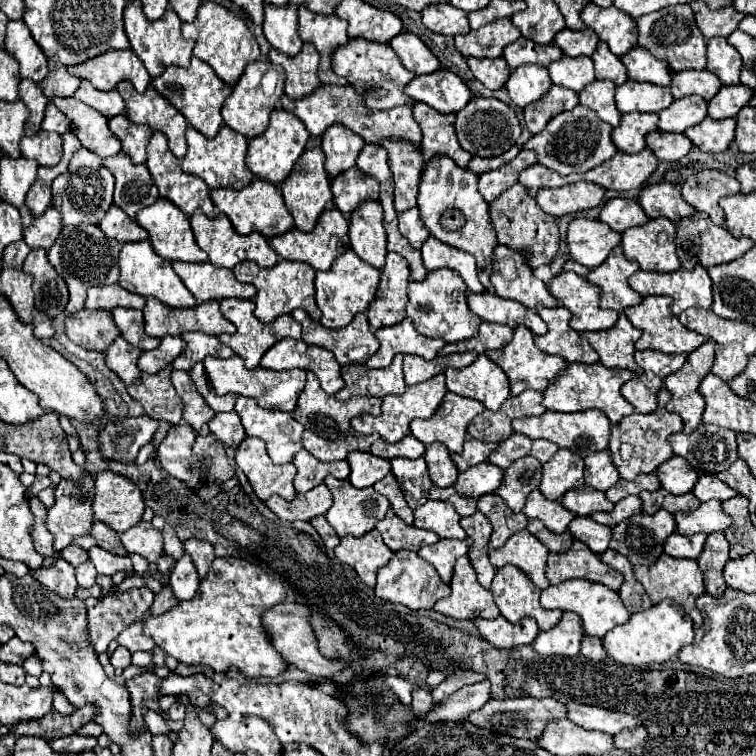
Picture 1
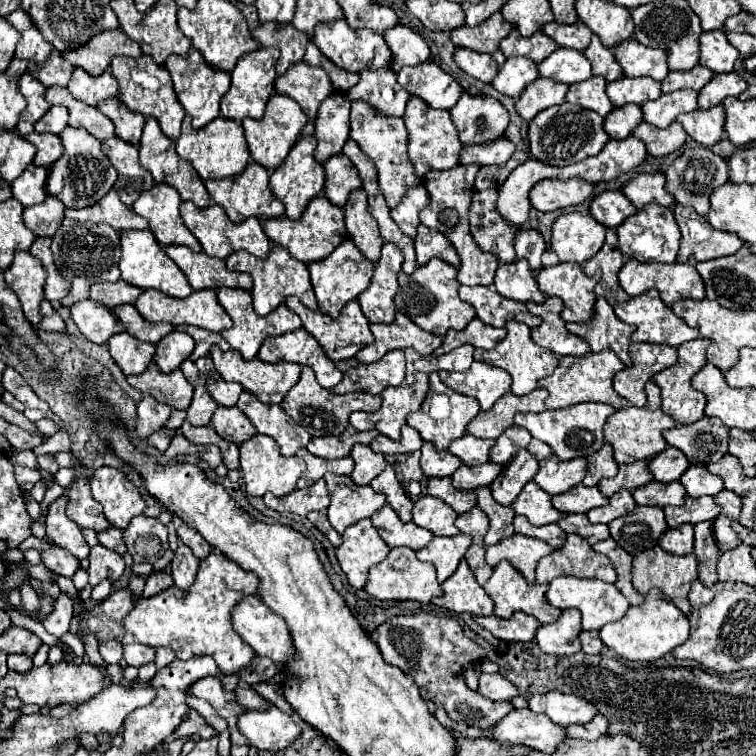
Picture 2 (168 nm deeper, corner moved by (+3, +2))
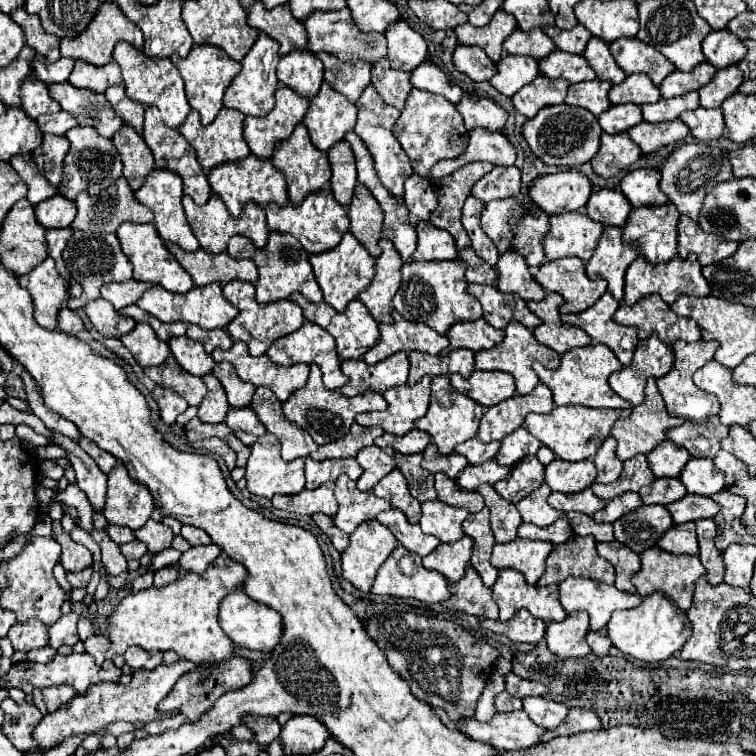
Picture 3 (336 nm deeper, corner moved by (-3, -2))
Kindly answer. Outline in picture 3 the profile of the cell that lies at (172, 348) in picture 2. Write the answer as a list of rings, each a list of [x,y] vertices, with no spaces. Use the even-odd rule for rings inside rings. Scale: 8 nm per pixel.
[[[172,337],[168,345],[180,367],[192,375],[202,377],[210,373],[216,365],[214,359],[204,351],[204,347],[198,341],[192,341],[190,337]]]

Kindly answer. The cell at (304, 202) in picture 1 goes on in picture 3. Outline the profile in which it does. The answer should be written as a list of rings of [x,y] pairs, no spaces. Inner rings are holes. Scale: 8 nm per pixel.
[[[302,123],[294,129],[294,133],[282,145],[278,145],[278,149],[274,151],[272,163],[286,177],[288,197],[290,197],[292,205],[300,205],[306,199],[308,193],[316,193],[316,191],[324,189],[328,185],[328,181],[330,181],[330,175],[332,175],[326,153],[314,149],[314,145],[312,145],[312,141],[308,137],[308,129]]]

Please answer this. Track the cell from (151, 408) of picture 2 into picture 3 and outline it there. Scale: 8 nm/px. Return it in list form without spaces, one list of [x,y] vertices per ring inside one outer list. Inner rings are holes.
[[[156,387],[152,391],[152,397],[156,399],[156,403],[160,407],[160,421],[164,425],[172,425],[176,421],[176,417],[180,413],[184,413],[188,407],[188,403],[180,395],[176,395],[174,391],[164,389],[164,387]]]

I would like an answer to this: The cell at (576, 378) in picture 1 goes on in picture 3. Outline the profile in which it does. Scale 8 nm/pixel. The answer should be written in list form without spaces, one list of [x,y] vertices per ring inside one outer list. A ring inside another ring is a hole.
[[[588,345],[576,347],[570,353],[562,355],[562,363],[556,371],[544,369],[542,365],[534,365],[540,381],[548,385],[554,393],[556,405],[584,405],[584,407],[608,407],[608,409],[628,409],[630,403],[618,397],[608,385],[608,377],[618,371],[622,363],[606,345]]]

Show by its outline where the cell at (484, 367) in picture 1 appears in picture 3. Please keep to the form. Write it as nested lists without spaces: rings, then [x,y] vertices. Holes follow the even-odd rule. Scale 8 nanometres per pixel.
[[[474,371],[470,377],[450,375],[450,385],[484,407],[492,407],[516,393],[514,379],[504,371]]]

